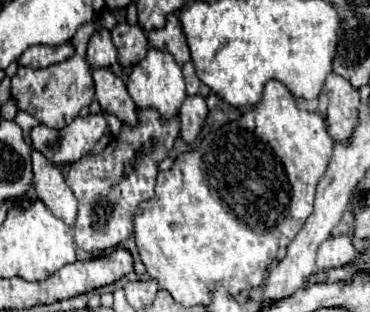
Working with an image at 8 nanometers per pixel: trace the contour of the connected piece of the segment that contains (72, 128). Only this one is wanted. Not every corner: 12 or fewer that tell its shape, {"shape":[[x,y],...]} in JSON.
{"shape":[[76,117],[62,129],[32,127],[32,147],[50,163],[72,165],[108,125]]}

